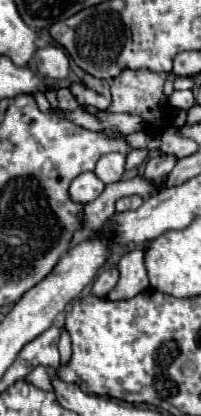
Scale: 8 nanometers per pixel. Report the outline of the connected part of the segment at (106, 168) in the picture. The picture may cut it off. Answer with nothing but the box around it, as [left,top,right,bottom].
[93,152,125,184]

